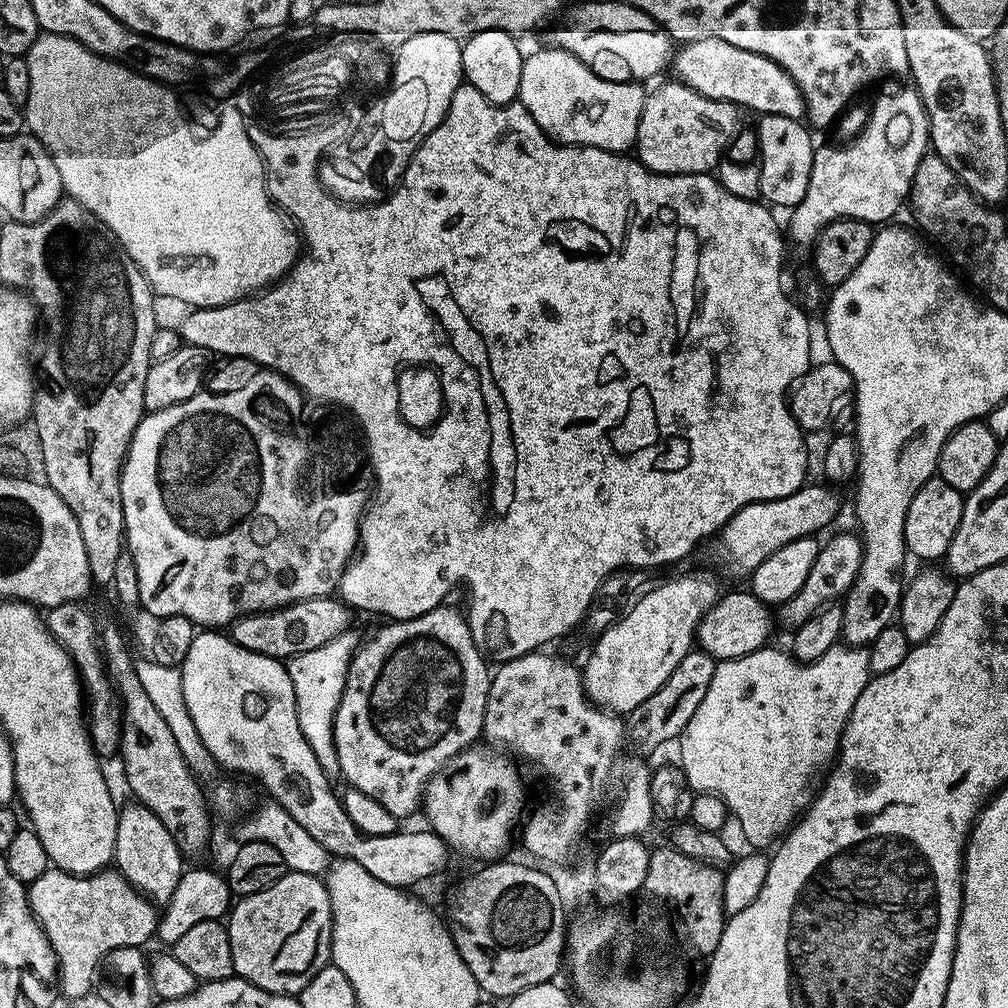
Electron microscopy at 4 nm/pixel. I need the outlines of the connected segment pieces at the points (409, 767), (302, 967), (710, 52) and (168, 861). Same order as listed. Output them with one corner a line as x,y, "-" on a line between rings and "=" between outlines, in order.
441,606
430,610
426,614
422,614
418,618
410,618
409,620
393,620
384,622
380,629
369,638
368,641
361,643
352,661
348,667
348,677
346,678
346,686
342,698
338,702
338,710
334,718
334,726
332,733
334,734
334,746
338,754
338,762
340,763
339,775
345,776
347,783
353,788
357,788
362,794
369,795
374,801
380,802
382,806
390,812
390,814
405,818
412,816
422,808
424,793
432,777
445,768
458,753
466,751
473,747
481,739
484,731
484,715
486,714
486,698
488,691
492,685
490,675
490,664
486,659
479,646
474,642
472,631
468,628
468,621
465,613
460,612
456,608
448,608
449,606
=
289,871
266,890
239,897
226,917
226,927
235,975
267,992
296,996
332,959
332,907
320,876
=
705,35
700,39
704,40
692,40
685,48
675,49
670,68
676,71
675,79
679,83
711,100
722,100
733,106
741,104
755,114
785,116
799,121
805,119
804,96
781,64
757,52
730,46
730,42
722,42
717,36
=
131,803
125,808
123,805
118,812
118,830
114,838
114,868
147,900
157,906
163,906
170,902
170,894
174,894
182,874
186,871
186,857
180,851
178,842
174,842
170,830
162,826
159,818
145,804

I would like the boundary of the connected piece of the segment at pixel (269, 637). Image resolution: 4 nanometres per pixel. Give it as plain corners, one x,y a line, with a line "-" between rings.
319,596
288,604
284,608
274,608
271,612
252,612
248,616
240,616
230,626
230,637
246,650
284,662
298,654
306,654
306,650
318,650
318,646
326,646
326,642
349,631
353,627
352,616
353,609
343,600

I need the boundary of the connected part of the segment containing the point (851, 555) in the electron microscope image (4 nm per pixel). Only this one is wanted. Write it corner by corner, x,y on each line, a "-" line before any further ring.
840,532
827,541
823,541
818,558
814,558
814,566
798,594
786,603
779,605
778,620
788,627
788,630
801,628
814,614
818,614
830,604
843,601
848,591
856,585
858,570
864,557
864,542
859,535
852,532

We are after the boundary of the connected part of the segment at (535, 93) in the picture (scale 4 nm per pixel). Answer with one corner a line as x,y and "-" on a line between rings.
529,51
524,57
518,97
519,103
532,115
538,127
561,144
627,153
636,143
636,131
646,95
645,85
603,80
588,72
583,59
572,58
569,64
560,64
561,57
555,51
539,51

